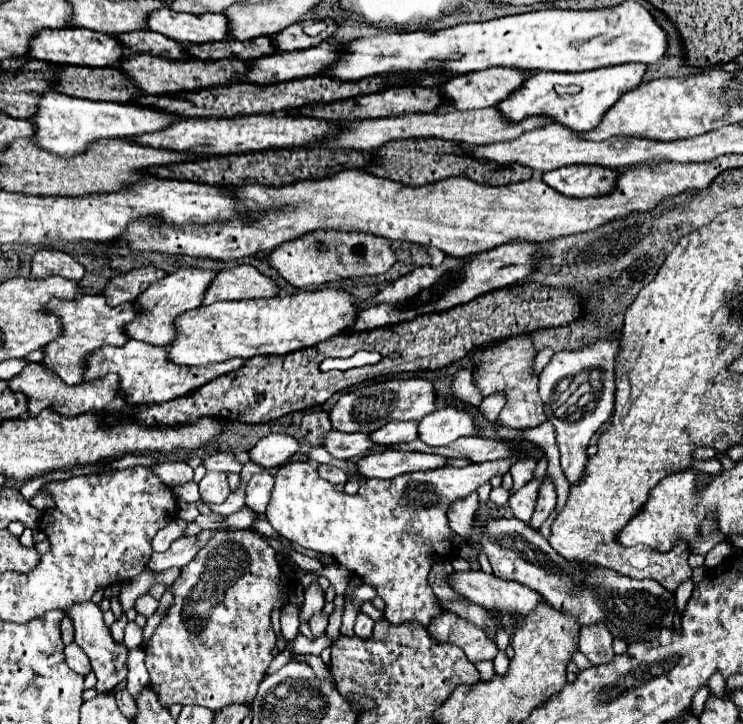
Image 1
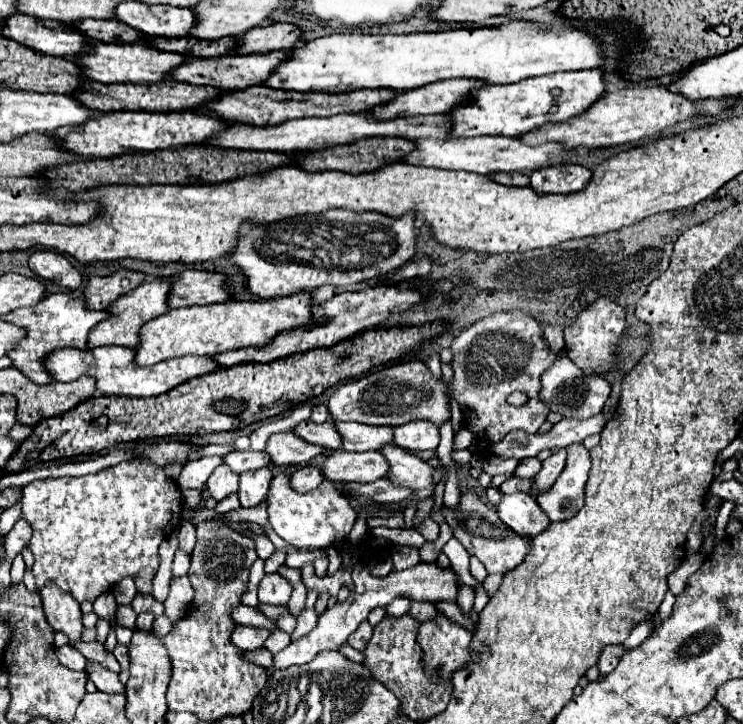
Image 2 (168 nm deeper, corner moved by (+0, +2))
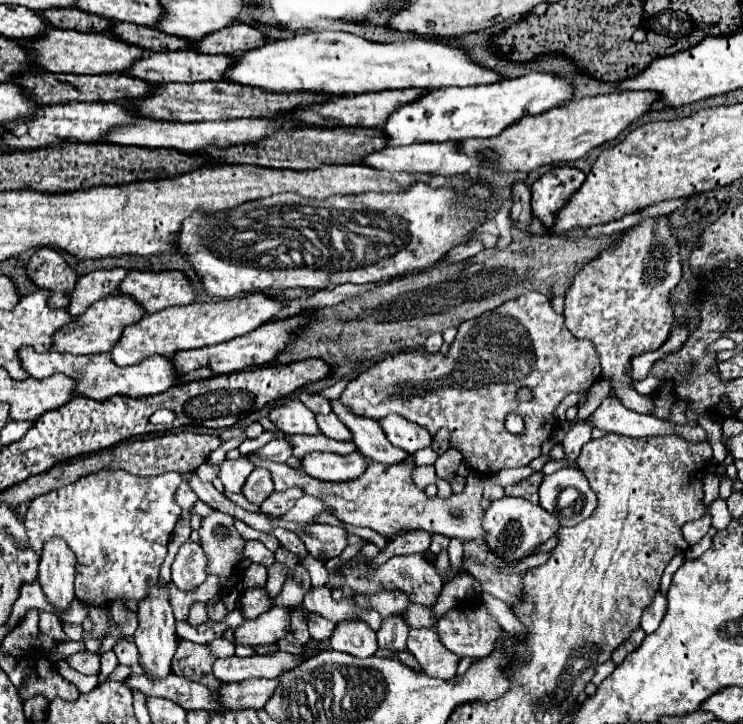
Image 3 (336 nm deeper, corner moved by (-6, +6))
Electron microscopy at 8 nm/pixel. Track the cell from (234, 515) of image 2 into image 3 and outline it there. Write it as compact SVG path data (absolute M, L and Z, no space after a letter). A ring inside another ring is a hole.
M253 453L247 455L257 467L265 467L271 471L275 491L284 491L289 487L297 486L309 495L321 497L329 507L335 509L335 515L349 523L349 525L365 525L375 529L383 537L391 537L399 533L401 529L413 531L413 529L423 529L429 533L441 533L447 535L449 539L459 539L461 543L465 541L477 541L481 539L485 543L487 531L483 529L483 517L485 517L485 507L483 507L483 487L485 487L485 475L481 473L471 473L467 475L465 491L453 493L447 499L441 497L427 497L425 491L415 487L411 481L411 471L415 467L413 455L409 455L409 463L401 463L397 467L387 467L375 461L369 461L369 469L361 479L351 479L351 481L321 481L311 475L307 475L301 469L293 469L285 463L269 463L263 459L253 457Z

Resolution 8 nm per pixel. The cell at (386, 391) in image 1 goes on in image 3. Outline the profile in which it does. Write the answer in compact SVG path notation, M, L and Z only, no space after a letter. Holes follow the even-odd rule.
M527 293L513 301L503 303L495 311L481 317L465 321L459 325L457 339L449 347L447 355L427 353L427 351L407 351L385 357L375 363L359 377L351 379L339 401L359 417L383 419L391 413L401 415L421 427L427 427L431 435L437 429L447 427L451 431L451 447L463 453L463 459L483 475L497 473L505 467L529 465L541 455L541 443L551 437L557 423L553 421L555 407L569 393L587 391L601 377L601 367L597 367L597 353L587 339L577 339L569 329L563 327L563 317L551 307L551 301L541 293ZM519 387L529 387L535 395L531 403L519 403L515 393ZM517 413L525 421L527 433L515 437L505 429L505 417Z

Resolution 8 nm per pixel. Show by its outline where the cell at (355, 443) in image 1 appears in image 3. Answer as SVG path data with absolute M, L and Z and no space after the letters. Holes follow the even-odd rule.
M289 399L285 405L273 409L269 419L287 435L305 433L305 435L319 435L321 429L315 423L315 413L305 407L299 399Z

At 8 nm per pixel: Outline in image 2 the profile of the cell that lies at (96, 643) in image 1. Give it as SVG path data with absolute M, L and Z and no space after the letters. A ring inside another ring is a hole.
M47 583L47 587L39 589L43 611L47 617L47 623L51 623L53 631L65 633L71 641L79 641L83 623L81 623L81 609L79 603L65 591L59 591L53 583Z

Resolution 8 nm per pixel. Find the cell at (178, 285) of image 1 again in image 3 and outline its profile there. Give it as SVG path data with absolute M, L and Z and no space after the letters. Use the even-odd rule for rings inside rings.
M125 293L109 295L93 303L93 307L89 307L89 311L85 311L83 317L75 317L75 321L69 327L63 327L61 331L57 331L57 335L53 337L53 351L71 353L71 355L109 351L121 339L123 329L131 323L137 323L145 313L147 311L131 295L125 295Z

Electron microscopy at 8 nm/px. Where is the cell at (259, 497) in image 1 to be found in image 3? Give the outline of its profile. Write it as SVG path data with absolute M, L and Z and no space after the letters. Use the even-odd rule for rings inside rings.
M257 467L249 477L247 483L243 487L243 495L247 497L247 501L261 505L271 493L273 493L273 481L269 471L265 471L263 467Z

